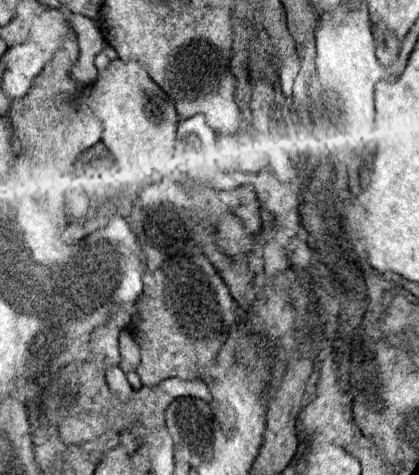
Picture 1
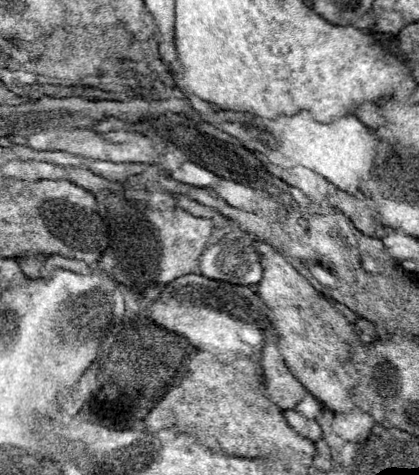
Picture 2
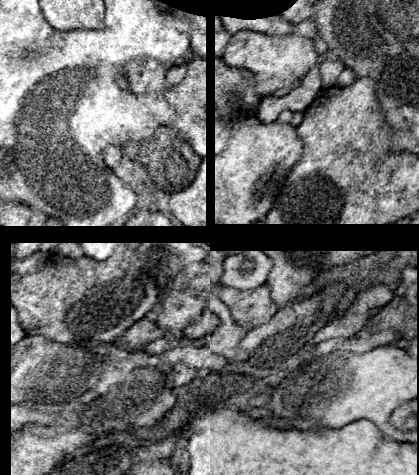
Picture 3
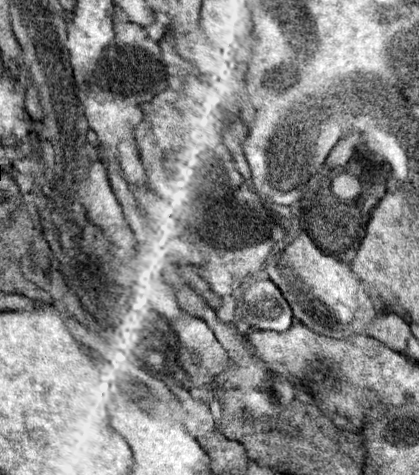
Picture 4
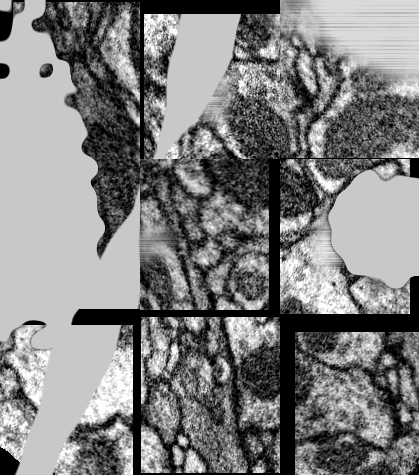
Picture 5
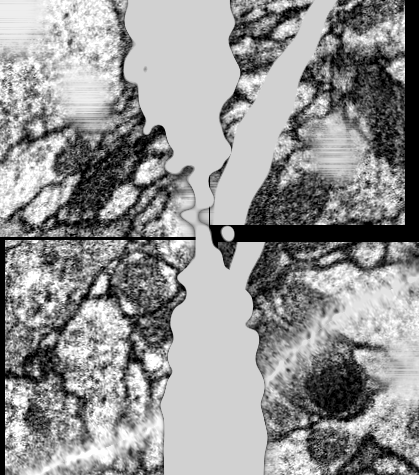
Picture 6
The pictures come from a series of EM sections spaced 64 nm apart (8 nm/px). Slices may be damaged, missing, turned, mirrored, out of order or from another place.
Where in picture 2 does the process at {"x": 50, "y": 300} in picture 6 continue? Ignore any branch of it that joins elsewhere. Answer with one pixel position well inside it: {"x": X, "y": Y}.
{"x": 322, "y": 247}

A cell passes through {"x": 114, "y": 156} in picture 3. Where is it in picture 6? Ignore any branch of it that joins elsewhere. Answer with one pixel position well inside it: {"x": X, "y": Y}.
{"x": 375, "y": 364}

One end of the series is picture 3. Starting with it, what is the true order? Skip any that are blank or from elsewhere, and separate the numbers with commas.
3, 1, 5, 4, 2, 6

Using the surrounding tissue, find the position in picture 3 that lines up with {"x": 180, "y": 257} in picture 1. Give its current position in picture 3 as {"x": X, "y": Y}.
{"x": 141, "y": 288}

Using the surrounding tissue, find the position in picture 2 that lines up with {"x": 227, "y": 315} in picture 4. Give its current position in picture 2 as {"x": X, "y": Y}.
{"x": 231, "y": 227}

